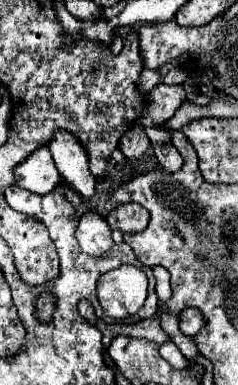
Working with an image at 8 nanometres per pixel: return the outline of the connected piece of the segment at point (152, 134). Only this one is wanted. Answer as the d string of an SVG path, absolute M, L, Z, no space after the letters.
M145 127L145 132L153 146L162 143L173 146L173 143L170 140L170 133L167 132L167 130L157 130L155 127Z

